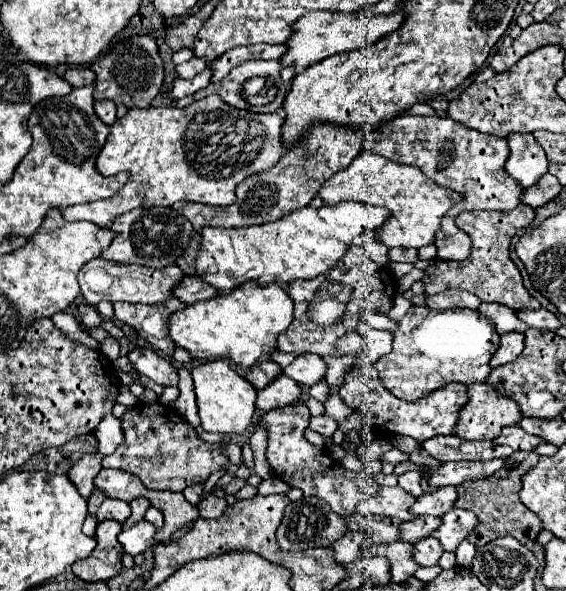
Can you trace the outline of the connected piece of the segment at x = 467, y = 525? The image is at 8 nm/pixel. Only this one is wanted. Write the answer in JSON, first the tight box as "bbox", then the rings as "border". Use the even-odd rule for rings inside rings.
{"bbox":[432,508,478,552],"border":[[[454,508],[452,512],[444,514],[442,526],[432,532],[434,538],[440,540],[444,550],[456,552],[458,544],[468,538],[468,534],[478,526],[478,516],[468,510],[458,510]]]}

